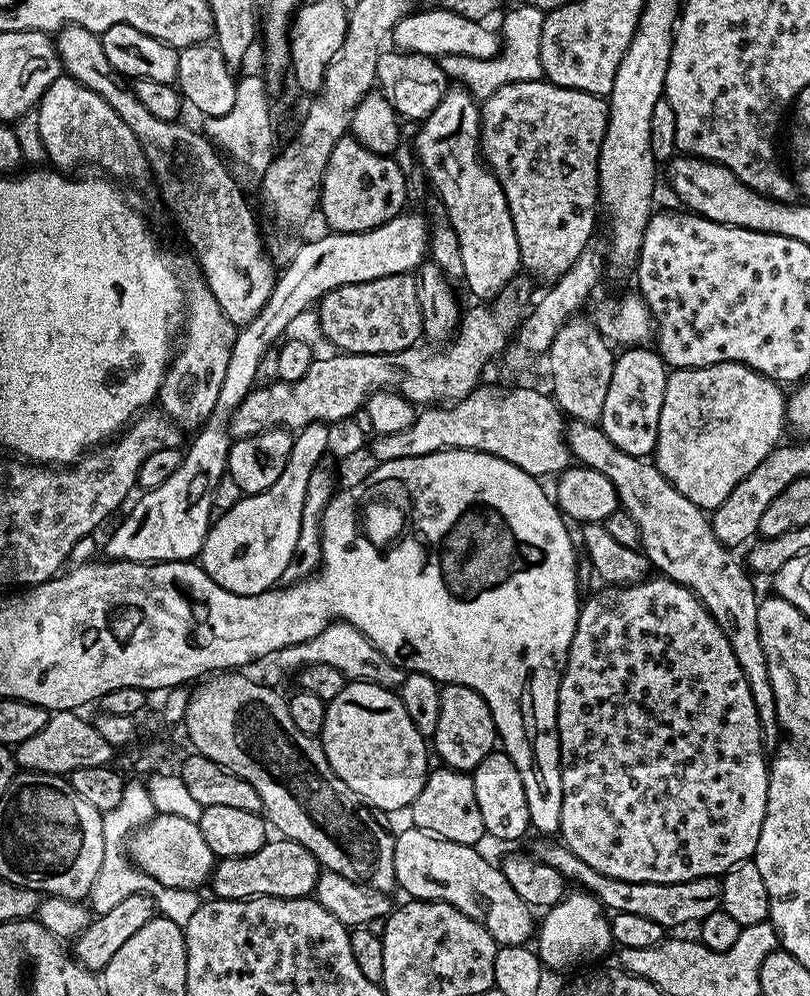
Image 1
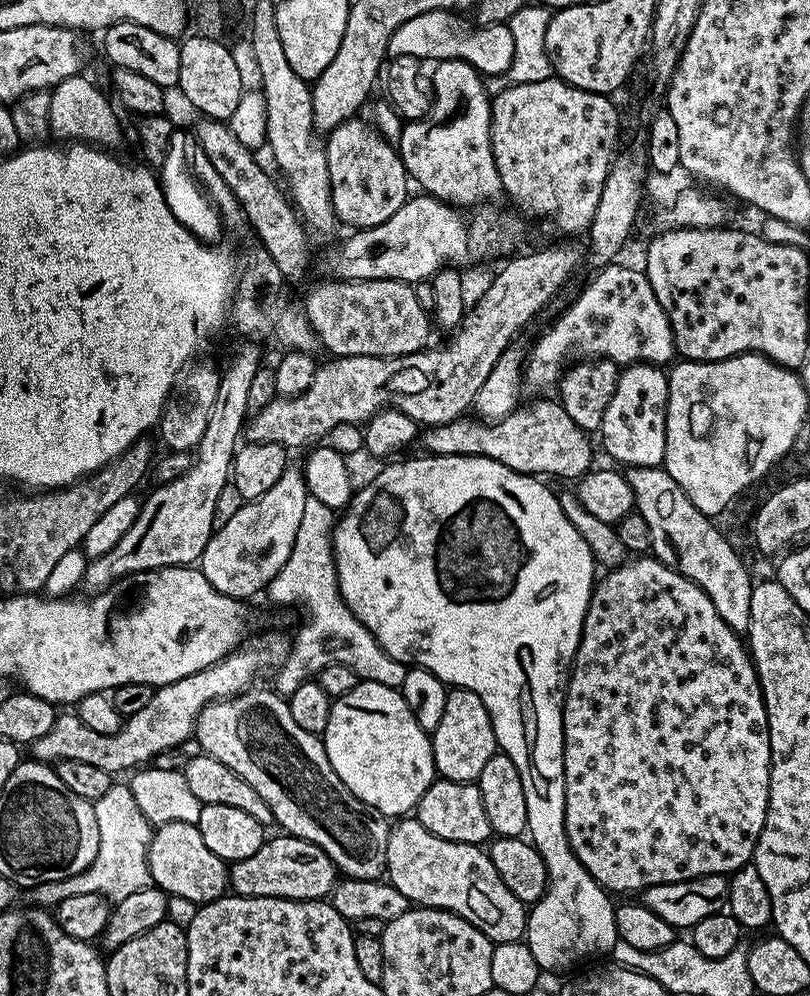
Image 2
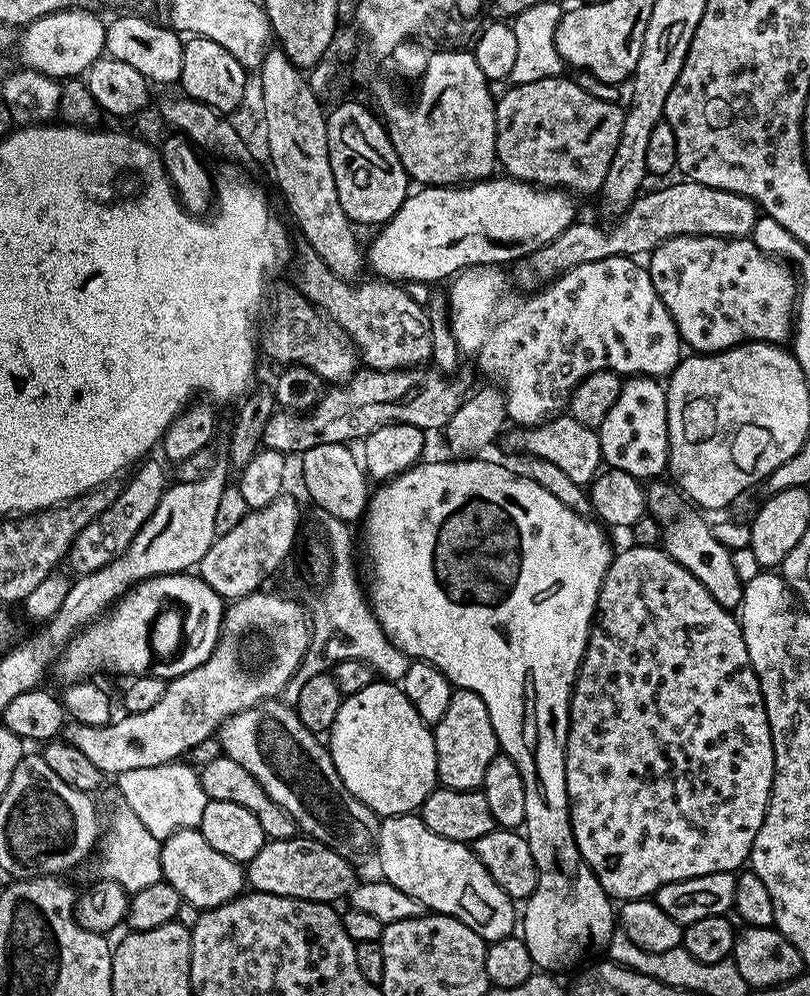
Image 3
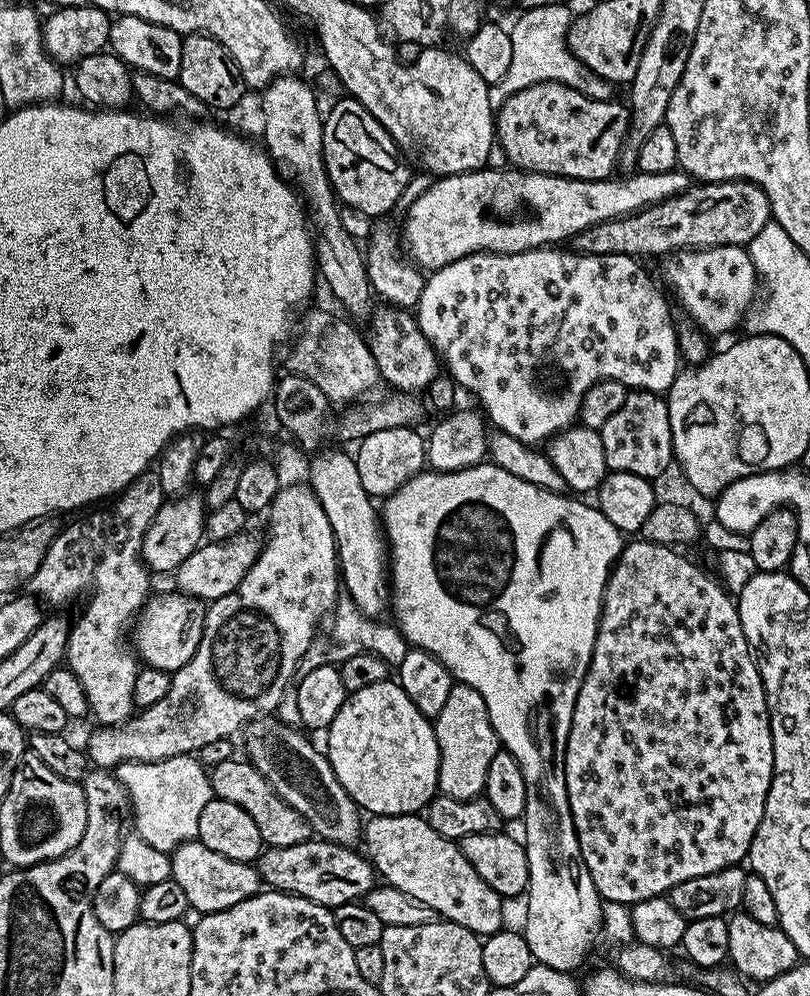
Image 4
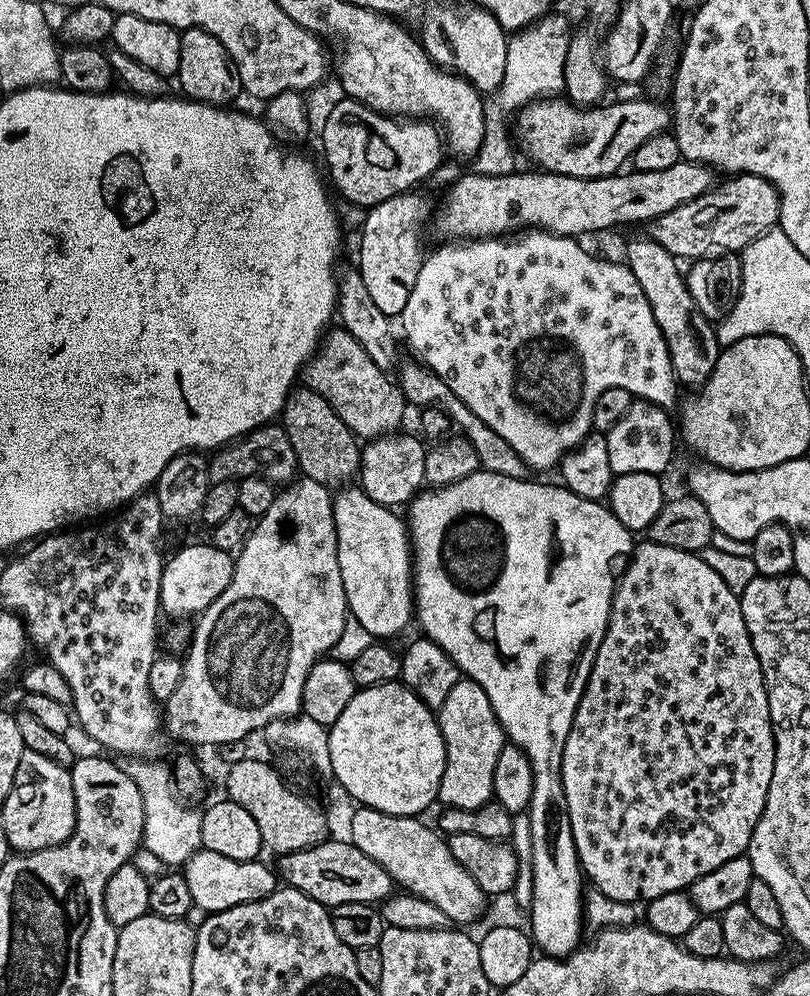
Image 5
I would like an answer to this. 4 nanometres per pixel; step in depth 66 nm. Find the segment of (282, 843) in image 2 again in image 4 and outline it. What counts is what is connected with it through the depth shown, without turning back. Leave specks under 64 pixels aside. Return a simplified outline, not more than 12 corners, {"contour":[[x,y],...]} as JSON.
{"contour":[[310,838],[265,847],[269,889],[335,910],[378,873],[355,847]]}

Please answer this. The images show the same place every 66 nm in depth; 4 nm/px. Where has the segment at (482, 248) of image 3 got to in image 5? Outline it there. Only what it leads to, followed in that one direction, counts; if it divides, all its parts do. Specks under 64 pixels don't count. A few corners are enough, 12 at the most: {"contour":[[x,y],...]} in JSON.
{"contour":[[713,169],[593,180],[461,175],[435,209],[452,242],[513,230],[584,238],[706,194]]}

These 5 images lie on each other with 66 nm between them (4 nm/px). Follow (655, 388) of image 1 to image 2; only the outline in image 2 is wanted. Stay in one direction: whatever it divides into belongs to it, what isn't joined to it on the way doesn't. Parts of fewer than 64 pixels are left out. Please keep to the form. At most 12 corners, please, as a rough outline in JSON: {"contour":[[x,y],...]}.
{"contour":[[629,364],[598,437],[617,465],[666,454],[668,372]]}

